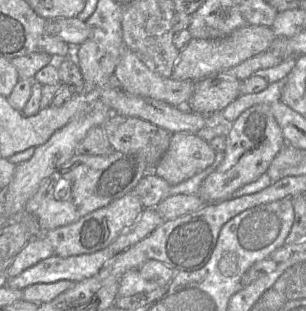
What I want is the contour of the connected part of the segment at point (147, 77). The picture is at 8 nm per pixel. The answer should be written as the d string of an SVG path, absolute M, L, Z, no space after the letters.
M124 45L120 61L113 74L117 84L127 93L149 97L176 107L186 107L195 82L176 81L164 78L151 71L139 58Z

